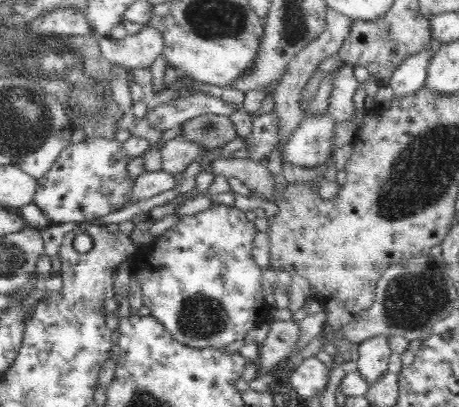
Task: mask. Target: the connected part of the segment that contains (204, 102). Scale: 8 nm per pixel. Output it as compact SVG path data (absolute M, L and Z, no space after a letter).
M197 91L188 97L178 97L158 104L145 118L148 120L148 126L163 133L196 116L204 114L230 116L234 111L236 111L234 104L226 103L203 91Z

